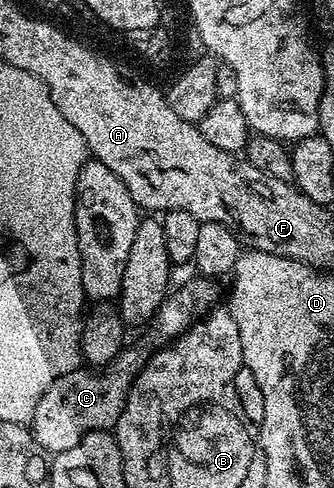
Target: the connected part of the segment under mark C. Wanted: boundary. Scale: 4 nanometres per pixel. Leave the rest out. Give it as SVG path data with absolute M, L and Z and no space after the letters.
M125 347L109 365L99 371L92 367L77 367L66 375L54 379L50 387L38 399L30 428L34 439L50 455L70 451L87 433L111 430L118 423L124 405L128 401L128 392L132 390L137 375L144 367L146 353L140 349Z

